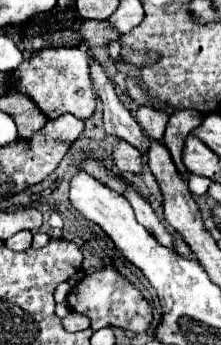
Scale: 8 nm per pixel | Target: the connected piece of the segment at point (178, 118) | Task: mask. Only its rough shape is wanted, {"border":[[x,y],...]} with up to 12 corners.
{"border":[[194,110],[170,114],[164,144],[184,179],[184,138],[202,122]]}

